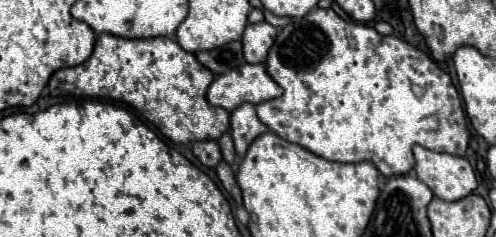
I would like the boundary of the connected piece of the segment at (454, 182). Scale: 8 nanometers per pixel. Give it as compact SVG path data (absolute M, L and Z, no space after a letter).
M418 144L412 152L416 160L416 176L434 192L434 196L452 202L476 190L476 172L466 158L434 152Z

